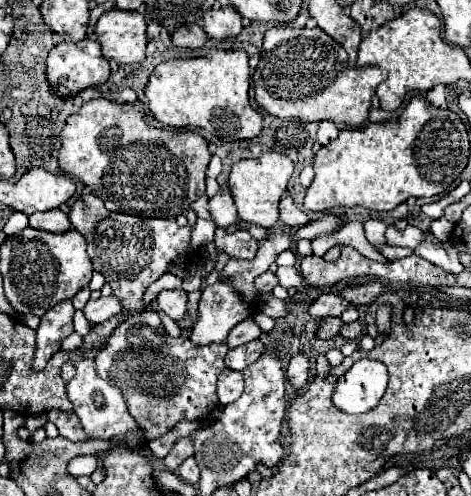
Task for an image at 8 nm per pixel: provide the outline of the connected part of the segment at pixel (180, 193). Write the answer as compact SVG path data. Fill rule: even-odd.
M91 99L83 103L83 107L67 117L65 129L61 131L61 151L59 151L59 167L79 177L91 191L105 201L109 211L139 215L139 217L161 217L175 219L185 213L193 201L197 201L205 193L205 169L209 165L211 153L207 149L207 141L197 131L169 131L157 129L143 119L143 103L115 103L109 99ZM141 171L157 171L157 179L165 181L145 181Z

